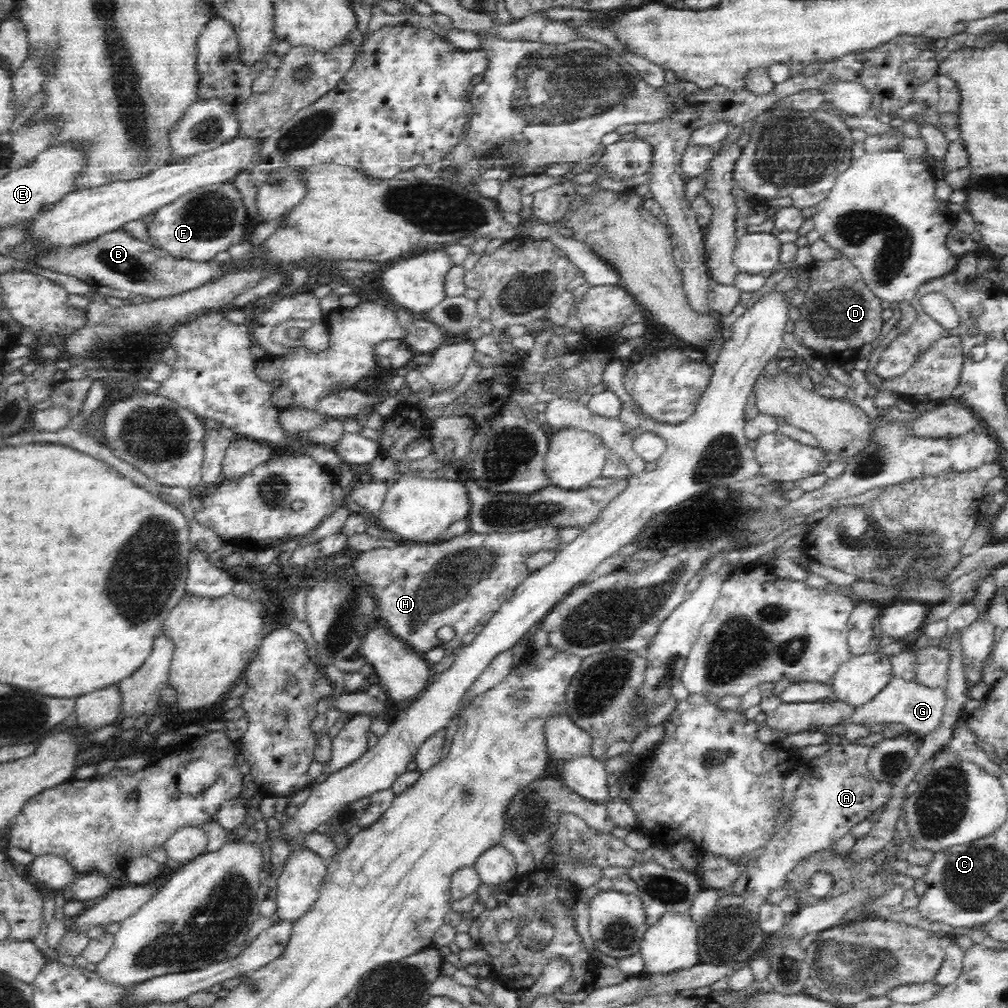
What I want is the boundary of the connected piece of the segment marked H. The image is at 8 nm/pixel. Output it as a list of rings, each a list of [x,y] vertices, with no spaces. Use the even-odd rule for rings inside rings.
[[[545,525],[521,532],[466,532],[439,543],[403,539],[401,542],[391,542],[383,548],[360,553],[353,566],[360,578],[373,584],[374,595],[382,614],[380,623],[386,626],[386,630],[389,630],[393,637],[422,655],[438,647],[452,647],[453,650],[462,645],[462,639],[473,628],[488,624],[501,604],[527,579],[529,573],[525,561],[529,556],[535,555],[536,552],[554,552],[555,556],[558,556],[564,550],[566,545],[560,540],[562,529],[564,527]],[[444,626],[454,627],[456,631],[456,636],[448,642],[442,642],[437,636],[437,631]]]

